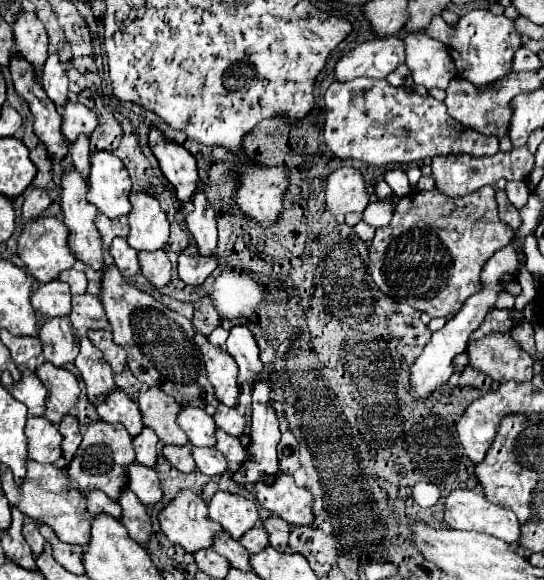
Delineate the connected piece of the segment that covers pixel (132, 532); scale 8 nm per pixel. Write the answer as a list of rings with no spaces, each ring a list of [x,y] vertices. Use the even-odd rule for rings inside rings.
[[[129,489],[123,491],[119,505],[123,507],[123,525],[127,527],[129,537],[133,541],[137,541],[141,547],[145,547],[149,543],[151,533],[153,533],[153,525],[151,525],[151,517],[147,513],[147,507]]]

